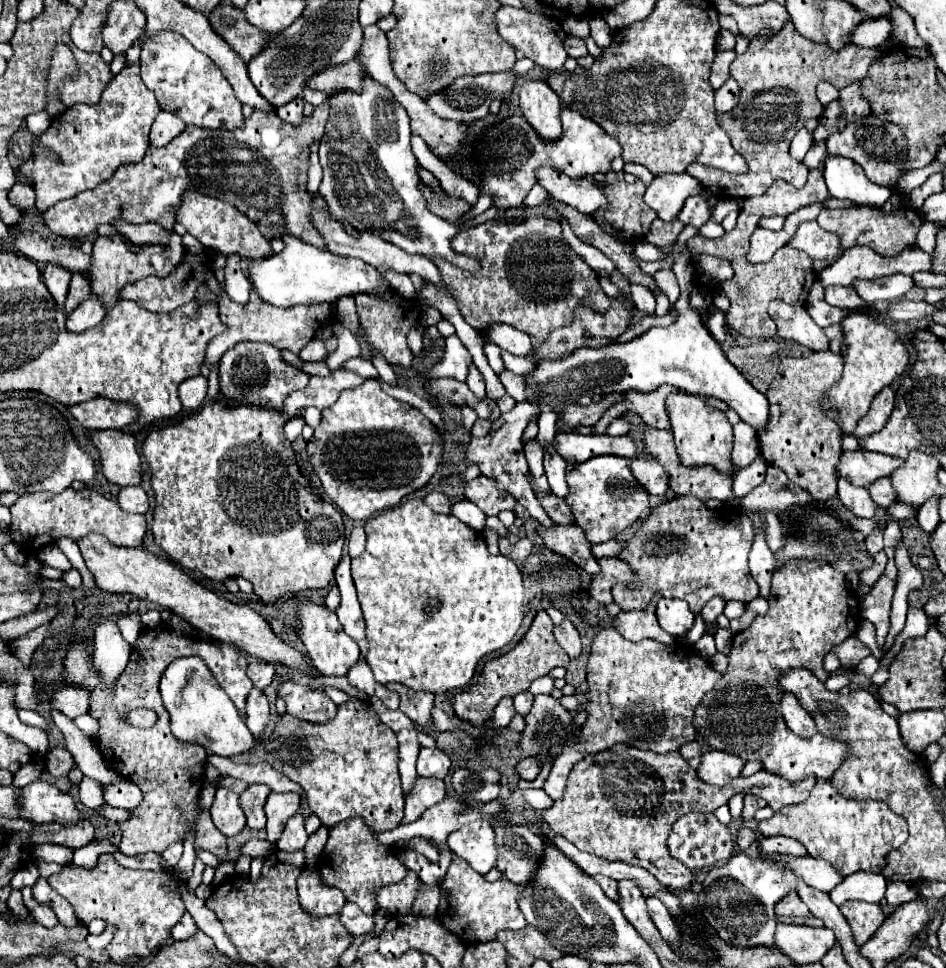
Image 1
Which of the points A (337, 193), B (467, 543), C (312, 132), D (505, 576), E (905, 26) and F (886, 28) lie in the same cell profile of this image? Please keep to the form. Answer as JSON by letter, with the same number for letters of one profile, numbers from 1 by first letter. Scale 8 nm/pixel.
{"A":1,"B":2,"C":3,"D":2,"E":4,"F":5}

